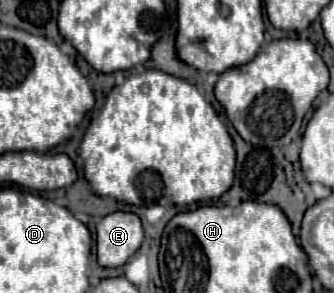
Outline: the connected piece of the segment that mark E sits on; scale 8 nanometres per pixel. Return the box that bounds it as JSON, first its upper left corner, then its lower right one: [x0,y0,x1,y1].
[96,212,142,268]

